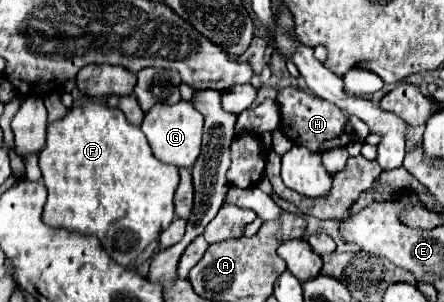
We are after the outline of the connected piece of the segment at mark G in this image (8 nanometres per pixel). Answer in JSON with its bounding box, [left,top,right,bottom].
[141,102,203,168]

